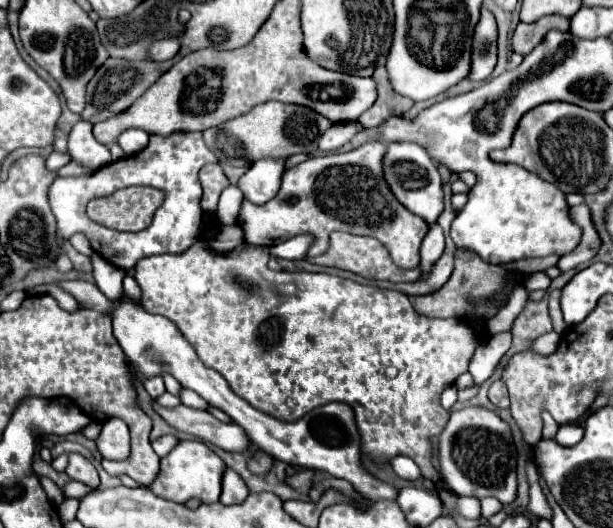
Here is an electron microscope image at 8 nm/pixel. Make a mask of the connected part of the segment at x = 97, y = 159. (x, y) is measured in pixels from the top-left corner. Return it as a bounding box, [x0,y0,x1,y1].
[67,122,111,172]

